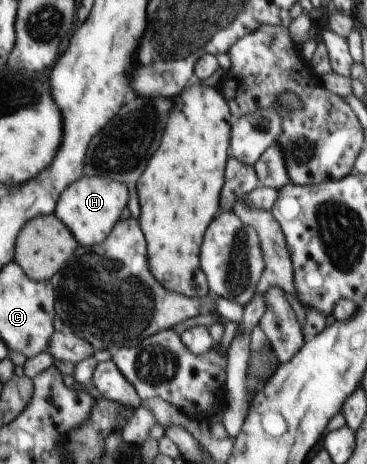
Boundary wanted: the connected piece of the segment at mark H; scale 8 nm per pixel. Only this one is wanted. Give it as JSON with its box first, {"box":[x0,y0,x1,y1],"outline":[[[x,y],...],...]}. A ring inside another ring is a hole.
{"box":[53,175,129,248],"outline":[[[82,175],[75,183],[65,188],[53,214],[72,230],[80,247],[91,248],[105,241],[107,235],[111,235],[113,225],[121,219],[121,213],[129,200],[129,191],[124,182],[103,176]]]}

